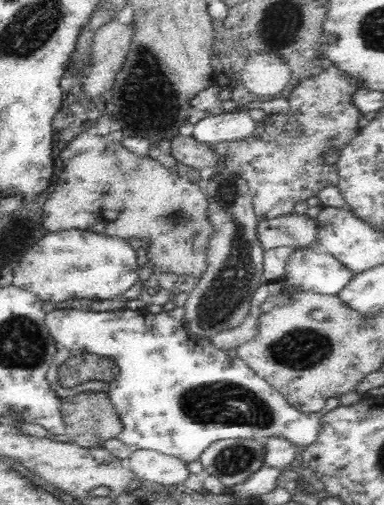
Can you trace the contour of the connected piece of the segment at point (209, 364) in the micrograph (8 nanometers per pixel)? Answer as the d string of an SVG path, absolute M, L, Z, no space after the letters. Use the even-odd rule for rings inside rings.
M59 308L45 317L45 327L53 334L57 353L46 376L52 389L62 399L87 391L108 391L113 405L120 413L124 429L118 438L133 451L150 449L165 455L173 455L185 462L199 461L205 449L214 441L241 438L268 438L281 436L293 440L299 448L306 448L317 441L321 434L322 420L327 413L342 406L339 398L327 401L324 409L315 413L303 413L281 396L265 378L259 377L245 360L219 349L211 338L191 333L183 318L178 320L167 311L151 313L147 309L123 309L123 311L93 311L75 308ZM81 353L95 353L113 360L118 367L117 377L111 381L85 382L77 387L63 387L59 382L59 367L66 359Z

